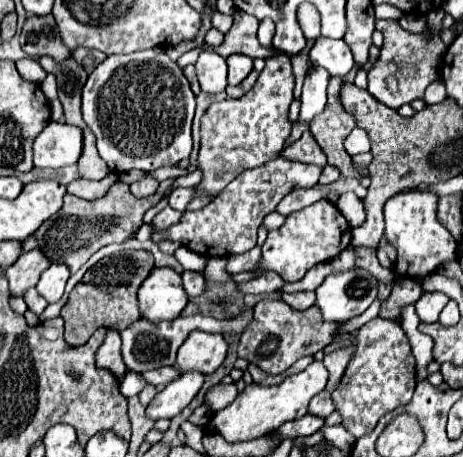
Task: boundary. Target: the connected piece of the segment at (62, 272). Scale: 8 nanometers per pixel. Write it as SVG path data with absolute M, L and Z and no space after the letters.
M51 264L51 268L41 274L37 290L47 302L57 302L63 296L67 278L69 278L69 268L65 268L65 264Z

